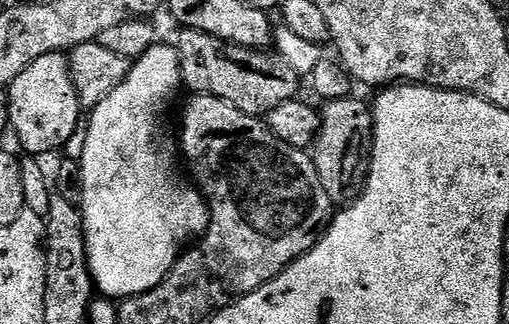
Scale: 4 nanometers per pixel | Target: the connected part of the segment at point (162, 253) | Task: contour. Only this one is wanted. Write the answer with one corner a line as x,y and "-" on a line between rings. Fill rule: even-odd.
156,42
151,48
145,50
139,59
132,63
126,78
107,97
105,97
97,107
90,109
87,120
87,137
85,138
85,150
81,161
84,184
84,202
81,207
83,214
83,229
87,235
87,261
91,267
91,278
96,289
99,288
104,297
108,297
115,302
122,302
128,296
140,296
149,290
153,290
169,274
169,270
179,259
181,253
196,238
202,237
207,227
211,225
211,209
207,207
202,192
186,175
179,173
181,168
181,152
177,147
177,140
167,133
167,124
163,121
163,115
167,112
167,107
171,104
171,99
175,96
175,91
183,84
183,71
179,65
179,54
174,47
171,48
162,42

